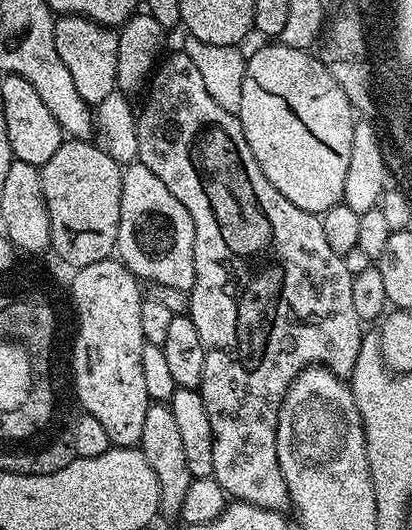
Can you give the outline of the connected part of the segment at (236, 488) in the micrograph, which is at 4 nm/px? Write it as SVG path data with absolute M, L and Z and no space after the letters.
M178 50L170 57L163 59L154 68L148 80L150 93L146 96L146 105L142 112L137 113L137 132L139 150L137 163L148 166L164 186L188 210L188 214L194 223L194 285L190 287L189 318L196 326L200 334L200 342L204 346L204 374L200 391L202 401L208 410L208 422L212 422L212 470L213 478L219 486L226 491L227 497L243 504L260 506L264 510L285 513L291 507L288 486L284 482L284 474L280 470L280 462L276 458L276 430L278 429L278 411L282 405L282 399L290 383L298 377L299 372L311 366L327 368L329 372L335 372L337 376L348 378L356 366L356 354L359 353L364 335L363 321L359 320L352 303L352 274L348 272L343 257L332 246L328 246L328 238L324 238L324 226L321 219L313 212L300 210L300 206L292 206L272 182L268 182L266 175L260 170L248 142L244 138L242 123L237 115L228 110L220 102L212 99L212 94L204 90L204 77L192 58L188 58L185 50Z

